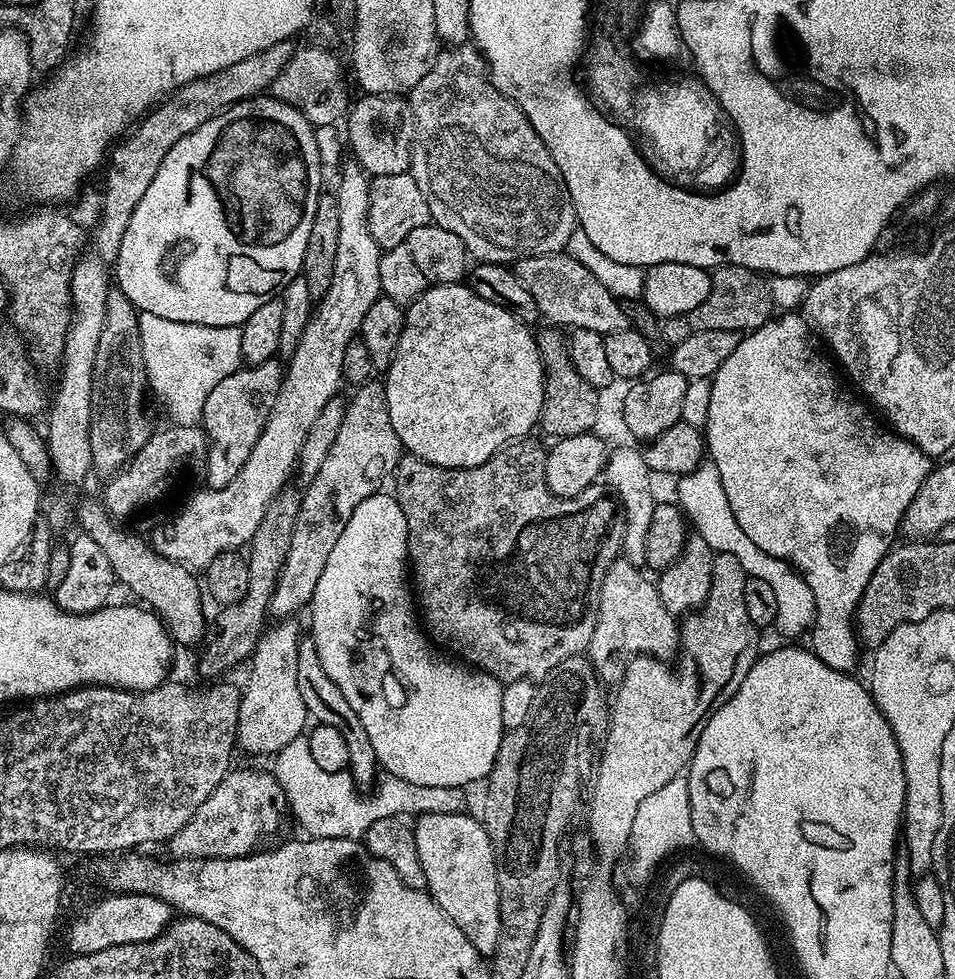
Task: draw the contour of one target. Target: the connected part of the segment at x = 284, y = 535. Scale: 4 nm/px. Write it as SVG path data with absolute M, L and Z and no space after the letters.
M283 490L266 506L266 514L262 514L262 522L258 522L258 530L254 530L250 543L246 548L248 566L248 585L246 594L238 602L223 605L219 609L216 621L211 621L210 631L203 645L204 653L200 656L200 672L204 676L220 678L223 672L231 670L235 664L249 659L256 644L266 631L264 619L269 619L271 596L275 594L275 586L282 574L286 556L290 553L291 535L294 534L295 520L298 518L301 493Z

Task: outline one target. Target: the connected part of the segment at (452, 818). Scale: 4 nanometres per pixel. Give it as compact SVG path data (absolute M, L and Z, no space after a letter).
M467 811L454 814L426 812L415 817L412 833L418 846L422 870L426 873L427 893L446 915L466 934L478 952L492 955L500 941L500 895L496 859L488 831Z

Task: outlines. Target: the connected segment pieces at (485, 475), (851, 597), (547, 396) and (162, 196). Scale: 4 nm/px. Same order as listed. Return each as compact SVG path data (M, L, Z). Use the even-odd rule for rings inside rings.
M521 438L512 441L511 444L505 444L489 460L473 468L447 468L431 464L411 454L404 454L394 473L394 495L406 518L408 559L414 573L414 588L418 593L418 612L422 617L423 627L441 649L449 648L444 650L477 670L489 672L494 679L504 684L515 680L536 682L539 681L539 676L547 678L555 672L557 666L566 662L566 658L581 655L587 649L600 622L598 608L603 576L609 570L609 566L619 559L624 547L625 523L623 515L617 514L617 505L611 499L600 500L599 487L596 486L586 489L580 496L555 496L544 485L545 445L542 446L532 439Z
M801 304L785 309L783 314L767 320L761 328L755 328L753 332L747 333L738 342L738 350L734 350L734 354L730 354L726 362L722 362L722 366L716 371L716 375L711 377L711 381L706 452L710 457L710 463L718 466L718 474L722 478L722 490L726 490L726 502L733 512L733 519L737 520L741 533L746 538L750 538L754 546L766 550L766 554L777 556L779 560L785 560L799 572L800 577L806 582L809 594L812 595L814 627L810 632L811 651L815 652L822 662L826 662L826 666L839 672L851 673L852 667L856 664L856 655L862 652L854 627L856 606L866 590L866 582L870 582L870 574L878 570L878 562L882 562L882 558L893 547L897 539L896 532L898 536L906 510L910 502L914 502L914 494L918 494L922 482L928 477L930 458L916 442L913 442L912 437L900 431L888 413L882 412L870 400L863 387L855 381L855 376L852 376L848 365L828 342L824 332L818 331L809 323L806 310Z
M544 326L541 332L535 333L535 338L540 351L540 361L544 367L544 401L538 421L539 427L544 427L552 438L592 432L596 419L600 416L601 393L593 384L586 382L582 374L578 374L568 353L567 335L559 327Z
M261 94L250 100L231 104L223 112L217 112L202 126L190 134L183 136L166 158L162 158L162 166L158 166L158 174L154 174L154 182L142 194L142 202L134 206L134 214L130 218L130 226L126 226L126 234L122 234L120 249L114 265L114 284L131 304L140 312L158 314L158 318L170 318L170 322L190 322L198 326L239 326L262 306L262 302L273 299L289 284L295 276L301 275L306 254L306 238L310 238L310 222L314 222L314 206L322 194L320 188L320 171L322 165L316 132L313 124L294 106L284 100L277 100L275 95Z

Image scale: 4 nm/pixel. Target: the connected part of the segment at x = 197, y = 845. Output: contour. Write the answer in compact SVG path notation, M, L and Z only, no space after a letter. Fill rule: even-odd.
M252 768L232 770L219 786L198 806L194 818L178 830L167 841L171 855L176 858L193 856L194 858L238 858L251 856L261 847L260 840L272 836L280 828L286 816L285 794L273 773L255 772Z

